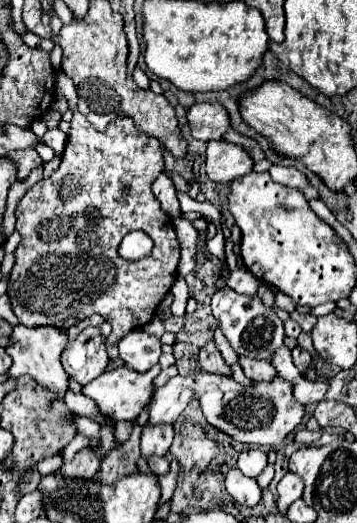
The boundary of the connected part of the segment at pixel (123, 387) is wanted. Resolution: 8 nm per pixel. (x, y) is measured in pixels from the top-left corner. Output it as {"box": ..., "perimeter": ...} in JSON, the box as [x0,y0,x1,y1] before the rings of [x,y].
{"box":[83,364,161,421],"perimeter":[[[159,364],[154,365],[145,373],[137,373],[133,369],[127,367],[119,367],[113,371],[105,371],[103,375],[99,375],[97,379],[93,379],[89,385],[83,387],[83,393],[91,399],[95,399],[95,403],[99,405],[101,413],[111,417],[113,421],[121,421],[121,419],[137,419],[139,413],[145,409],[145,405],[149,405],[151,395],[153,395],[153,379],[159,375],[161,367]]]}

